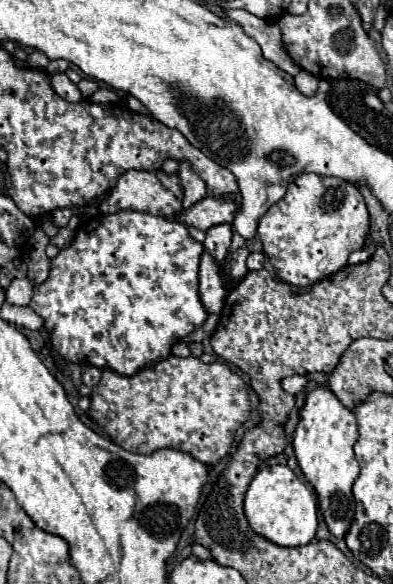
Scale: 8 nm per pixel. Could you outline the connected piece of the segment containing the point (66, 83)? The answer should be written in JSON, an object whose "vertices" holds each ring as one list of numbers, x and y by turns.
{"vertices":[[53,73,53,75,49,75,49,79,51,79,51,85,53,85,53,91,59,97,63,97,67,101,81,101,83,99,77,85,71,83,65,73]]}

